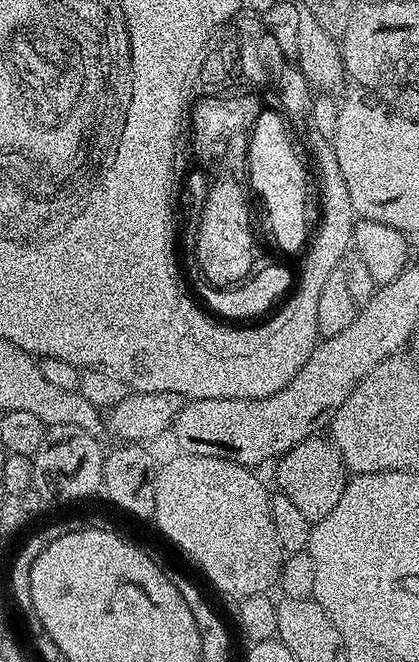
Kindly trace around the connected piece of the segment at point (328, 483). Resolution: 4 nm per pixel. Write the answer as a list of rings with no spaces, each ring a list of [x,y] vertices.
[[[317,434],[309,440],[303,440],[301,444],[290,449],[285,456],[279,457],[274,464],[275,487],[282,494],[286,494],[286,498],[290,498],[290,502],[294,502],[294,506],[312,524],[322,522],[322,518],[326,518],[326,514],[330,514],[330,510],[338,506],[338,501],[342,498],[350,479],[342,454],[331,439],[324,437],[323,440],[322,437],[323,435]]]

